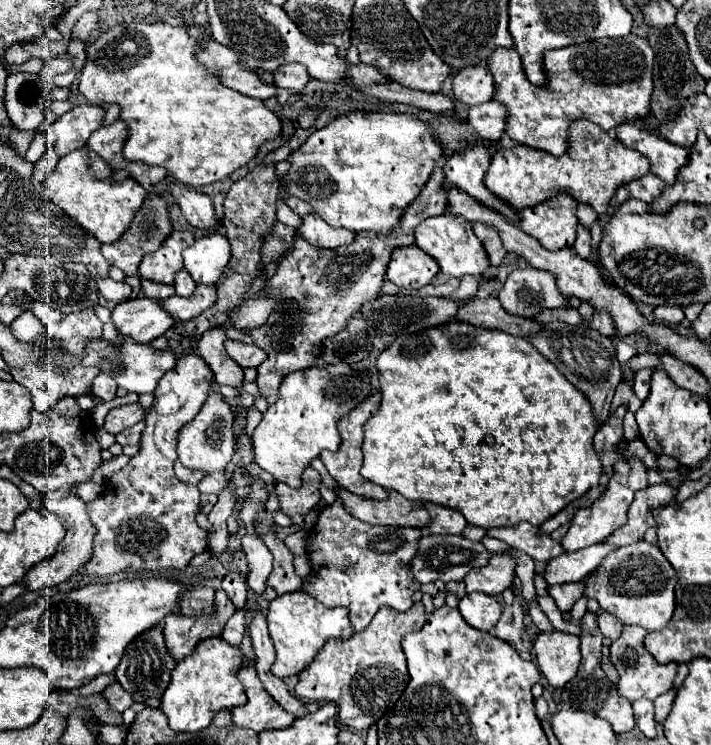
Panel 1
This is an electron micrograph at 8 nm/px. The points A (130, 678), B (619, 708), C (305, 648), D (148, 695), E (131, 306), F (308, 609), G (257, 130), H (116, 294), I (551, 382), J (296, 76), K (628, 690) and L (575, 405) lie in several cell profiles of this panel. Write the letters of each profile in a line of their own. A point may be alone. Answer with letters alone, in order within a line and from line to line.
A D
B
C F
E
G
H
I L
J
K

